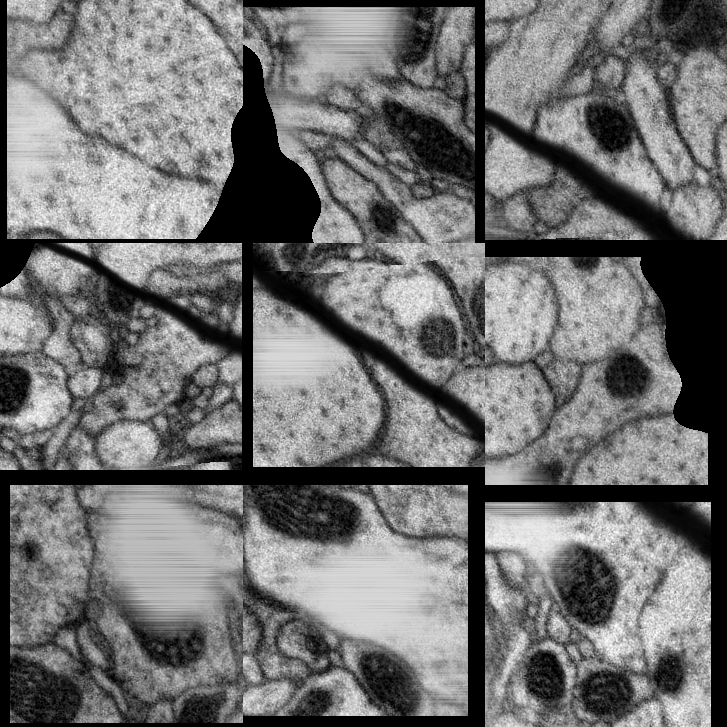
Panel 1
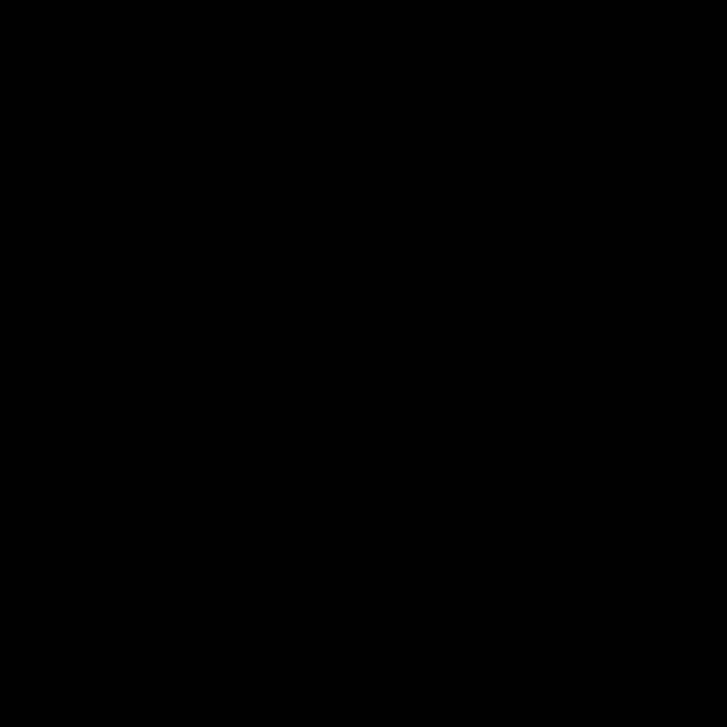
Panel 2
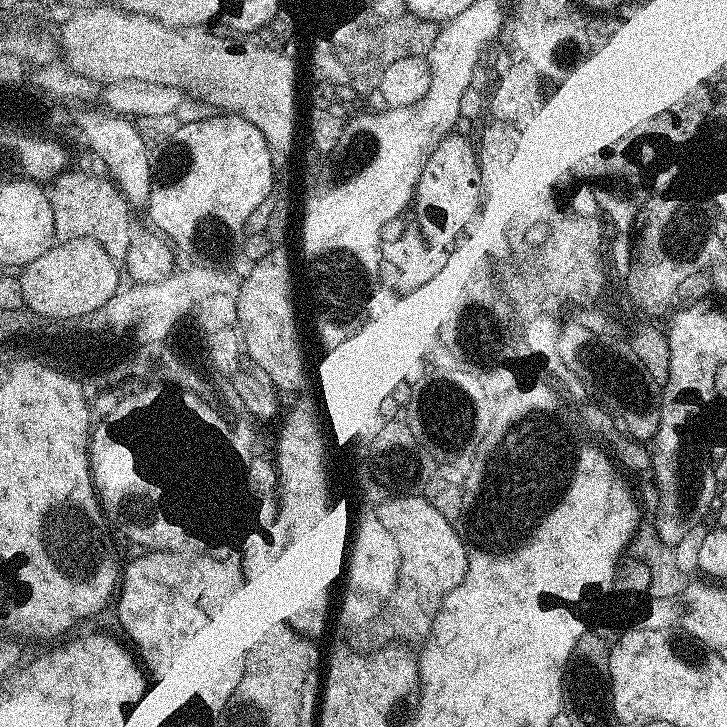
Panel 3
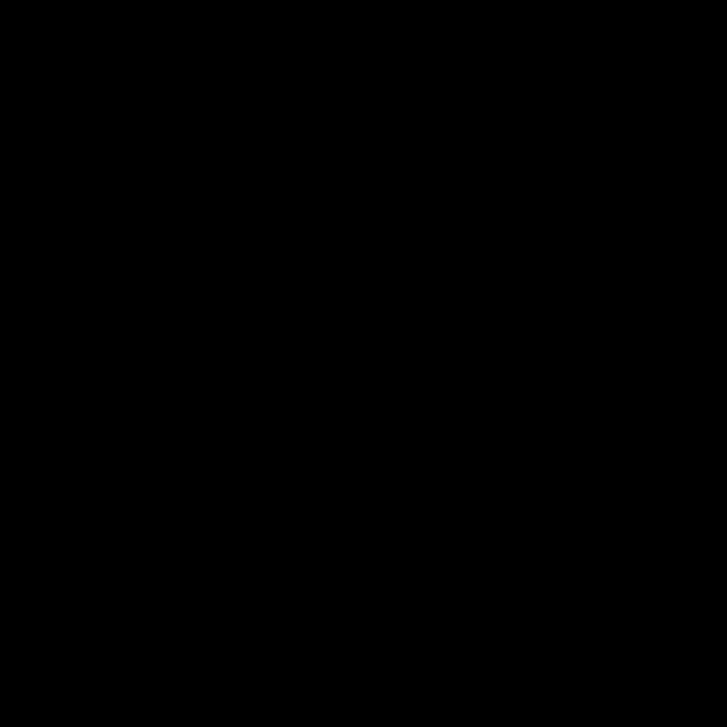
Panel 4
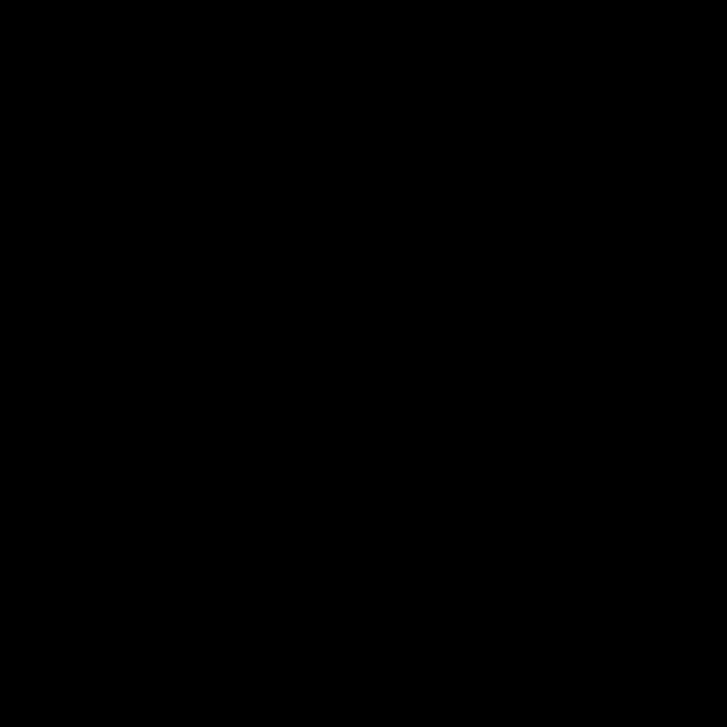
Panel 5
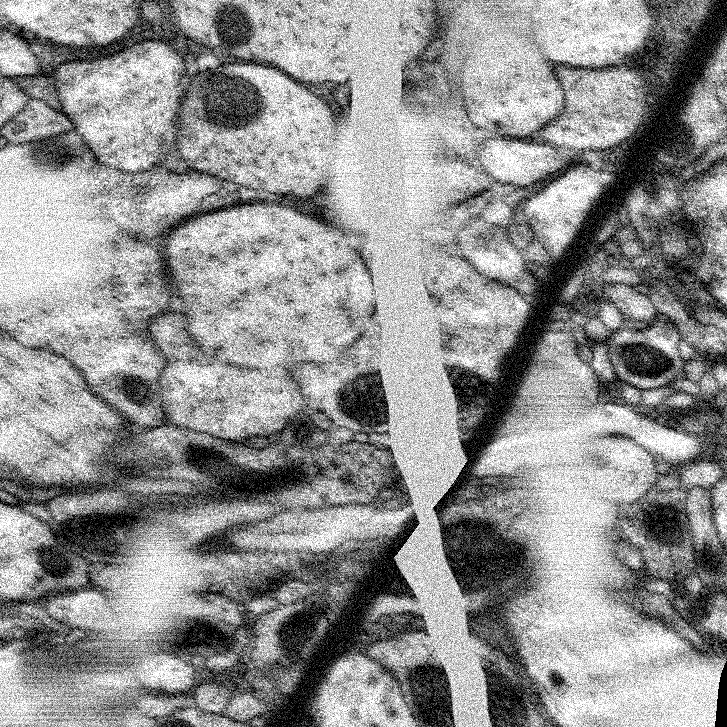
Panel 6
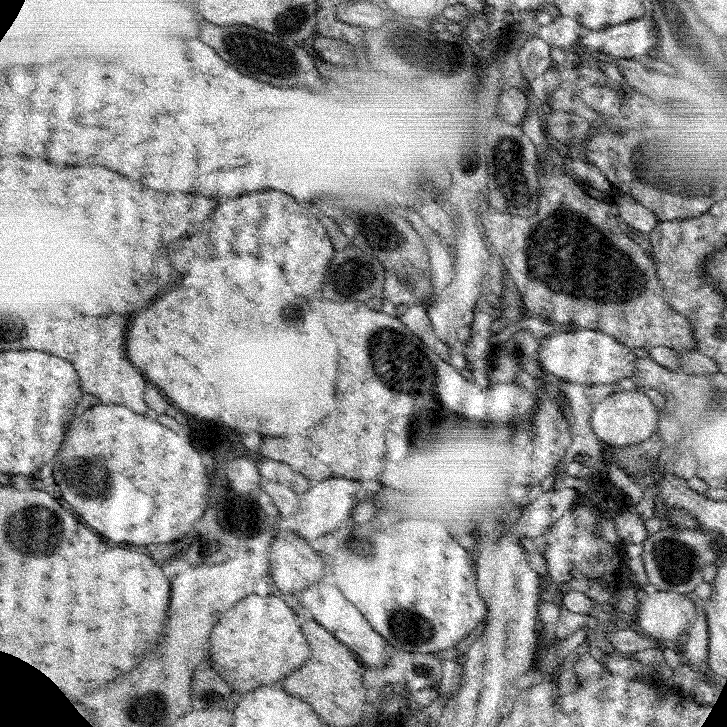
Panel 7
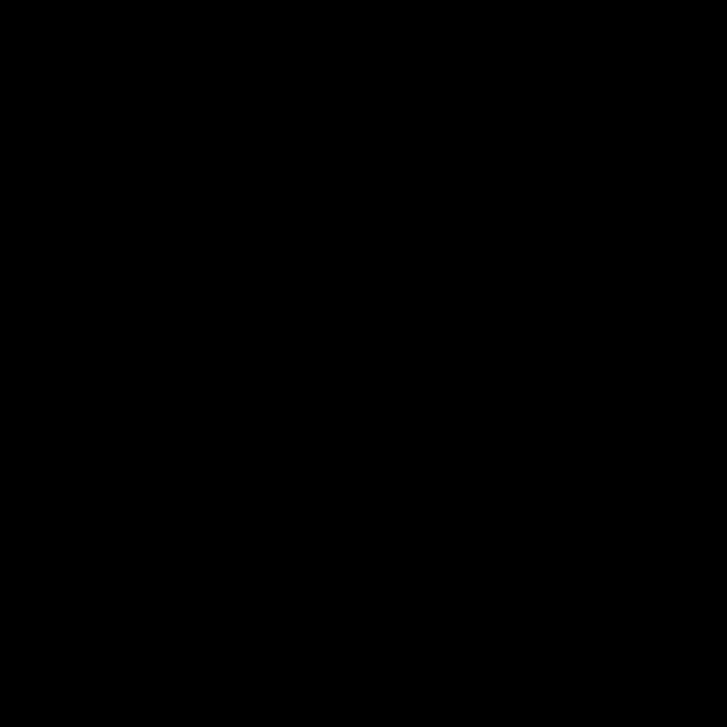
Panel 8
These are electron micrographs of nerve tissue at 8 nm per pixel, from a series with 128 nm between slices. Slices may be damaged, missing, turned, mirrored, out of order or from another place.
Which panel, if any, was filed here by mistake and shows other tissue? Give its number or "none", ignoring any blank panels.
none

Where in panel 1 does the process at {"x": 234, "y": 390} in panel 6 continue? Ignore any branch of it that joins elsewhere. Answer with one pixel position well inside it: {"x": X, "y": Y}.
{"x": 409, "y": 503}

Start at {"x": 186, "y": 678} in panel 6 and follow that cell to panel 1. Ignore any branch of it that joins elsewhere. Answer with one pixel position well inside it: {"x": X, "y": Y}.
{"x": 441, "y": 219}

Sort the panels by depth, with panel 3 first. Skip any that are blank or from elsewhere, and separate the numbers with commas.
3, 1, 7, 6

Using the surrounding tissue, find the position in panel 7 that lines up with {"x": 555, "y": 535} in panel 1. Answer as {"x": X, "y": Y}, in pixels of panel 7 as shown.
{"x": 447, "y": 400}

